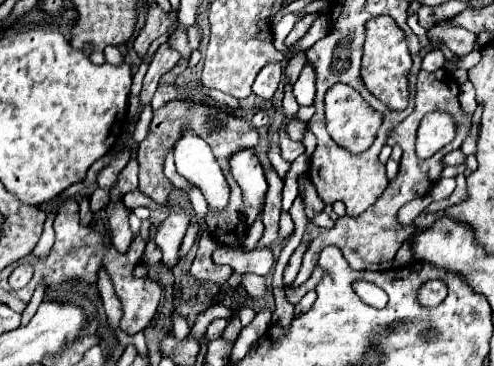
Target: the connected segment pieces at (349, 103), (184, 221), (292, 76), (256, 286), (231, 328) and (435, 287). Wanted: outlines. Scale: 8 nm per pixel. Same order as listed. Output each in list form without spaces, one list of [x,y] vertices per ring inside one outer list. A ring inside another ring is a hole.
[[[335,84],[329,88],[325,96],[325,118],[327,118],[329,136],[339,146],[343,146],[345,150],[353,150],[353,152],[367,150],[373,144],[376,132],[382,123],[382,114],[371,110],[359,92],[345,84]]]
[[[181,208],[181,210],[175,210],[167,216],[167,220],[157,228],[157,234],[155,234],[155,244],[161,248],[163,252],[163,266],[167,266],[169,270],[179,262],[179,246],[183,242],[183,236],[185,236],[185,230],[189,226],[189,222],[193,220],[193,210],[189,208]]]
[[[297,54],[297,56],[289,62],[289,66],[287,66],[285,74],[287,74],[287,78],[289,78],[291,82],[295,82],[295,80],[299,78],[299,72],[301,72],[303,64],[305,64],[305,54]]]
[[[246,274],[244,275],[241,285],[252,298],[261,300],[267,296],[267,288],[263,280],[265,280],[263,276]]]
[[[234,318],[230,322],[228,322],[222,334],[222,338],[224,338],[227,341],[235,342],[239,336],[241,329],[242,325],[240,323],[240,320],[238,318]]]
[[[429,280],[419,290],[419,302],[425,308],[437,306],[441,300],[445,300],[445,296],[447,296],[447,286],[443,280]]]

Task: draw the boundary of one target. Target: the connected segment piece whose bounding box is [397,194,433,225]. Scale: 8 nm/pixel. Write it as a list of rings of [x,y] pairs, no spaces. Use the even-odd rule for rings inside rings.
[[[428,194],[423,197],[418,197],[402,207],[397,219],[400,224],[411,225],[414,219],[421,214],[433,202],[432,197]]]

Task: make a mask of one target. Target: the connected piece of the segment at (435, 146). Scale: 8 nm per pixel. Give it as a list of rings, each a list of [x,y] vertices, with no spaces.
[[[429,112],[417,128],[417,156],[429,158],[455,138],[457,124],[451,114]]]

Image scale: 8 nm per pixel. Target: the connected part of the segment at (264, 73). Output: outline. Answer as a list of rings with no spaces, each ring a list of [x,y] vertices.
[[[269,62],[261,68],[261,72],[257,74],[255,78],[255,84],[253,84],[253,94],[263,98],[263,100],[271,100],[279,82],[281,82],[281,74],[283,74],[283,68],[279,62]]]

